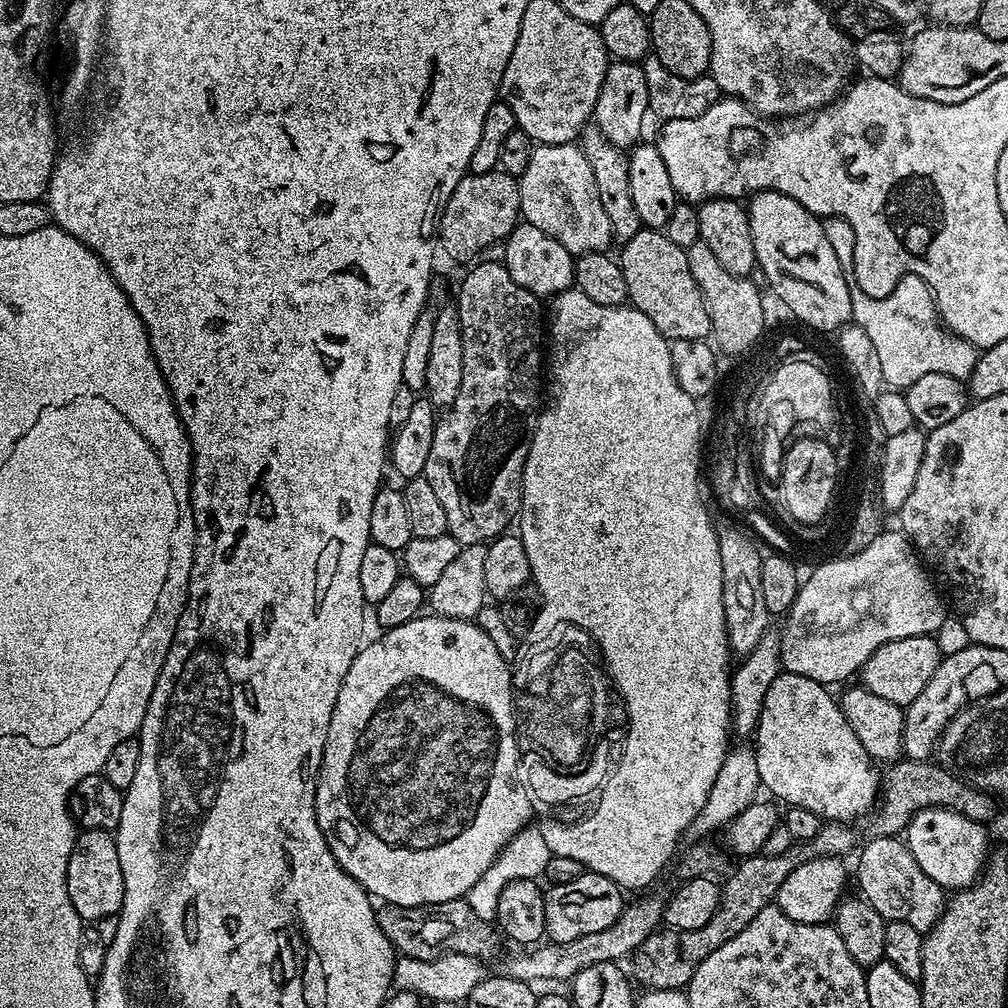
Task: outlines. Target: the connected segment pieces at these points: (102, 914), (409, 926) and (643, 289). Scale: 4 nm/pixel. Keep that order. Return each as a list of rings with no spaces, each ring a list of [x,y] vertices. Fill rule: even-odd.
[[[83,829],[74,842],[70,862],[66,866],[66,890],[81,921],[115,917],[124,901],[122,866],[118,862],[115,835],[106,829]]]
[[[464,898],[413,908],[384,904],[377,911],[376,917],[378,926],[386,934],[386,938],[390,938],[392,947],[400,956],[409,956],[415,960],[436,960],[446,952],[453,952],[487,958],[496,952],[496,940],[492,937],[493,925],[478,918],[478,914],[470,910],[467,899]]]
[[[641,227],[634,238],[623,241],[621,252],[618,252],[620,269],[626,278],[626,290],[631,307],[638,309],[667,340],[708,340],[712,336],[712,323],[706,302],[698,290],[698,282],[694,282],[694,274],[690,274],[690,262],[685,249],[674,246],[670,238],[663,231],[655,228]]]

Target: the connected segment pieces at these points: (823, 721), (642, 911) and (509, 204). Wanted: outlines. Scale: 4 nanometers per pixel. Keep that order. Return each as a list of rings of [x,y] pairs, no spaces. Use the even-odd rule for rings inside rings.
[[[781,671],[780,676],[770,682],[754,733],[758,774],[761,785],[769,788],[777,801],[785,800],[785,805],[810,810],[824,822],[856,822],[859,816],[867,817],[876,807],[882,776],[879,771],[876,773],[877,765],[872,756],[866,754],[866,746],[858,742],[858,734],[854,734],[837,697],[828,692],[831,691],[814,682],[814,678],[802,678],[802,674],[793,672]]]
[[[663,895],[644,896],[633,904],[632,901],[625,903],[614,926],[606,926],[606,930],[598,930],[595,934],[585,934],[583,938],[574,938],[574,942],[561,944],[544,942],[531,950],[520,950],[517,956],[512,956],[505,962],[502,968],[503,975],[529,982],[537,982],[536,980],[570,982],[579,972],[586,970],[586,966],[594,966],[594,962],[623,961],[623,956],[624,959],[631,957],[632,953],[642,946],[642,942],[646,942],[646,938],[650,938],[650,934],[661,927],[665,903]]]
[[[493,170],[486,174],[473,176],[465,174],[454,186],[454,194],[444,204],[444,210],[440,214],[438,221],[438,244],[444,247],[444,252],[452,260],[475,261],[476,253],[486,246],[498,244],[507,240],[508,235],[515,230],[516,225],[521,223],[519,200],[519,183],[517,177],[506,174],[499,170]]]

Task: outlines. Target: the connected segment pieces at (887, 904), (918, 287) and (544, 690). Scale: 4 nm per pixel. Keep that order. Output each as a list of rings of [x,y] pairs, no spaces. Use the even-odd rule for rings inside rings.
[[[873,836],[867,842],[869,844],[864,849],[863,847],[859,849],[860,861],[856,864],[856,872],[854,868],[854,880],[860,883],[859,895],[870,906],[874,906],[878,914],[882,914],[885,922],[889,920],[907,922],[909,926],[914,926],[914,930],[922,934],[928,933],[940,921],[940,916],[944,912],[945,888],[934,882],[934,878],[930,878],[930,874],[926,874],[926,870],[922,870],[918,862],[914,862],[914,854],[910,854],[908,845],[903,839],[895,836]]]
[[[911,274],[904,276],[896,284],[889,296],[874,298],[862,294],[858,287],[850,287],[852,303],[852,320],[859,328],[866,330],[870,343],[878,354],[878,363],[882,365],[882,378],[885,385],[892,390],[907,390],[911,384],[918,382],[926,374],[950,374],[954,378],[967,381],[968,375],[974,370],[978,359],[978,349],[948,331],[944,327],[940,314],[936,310],[936,297],[933,296],[928,283],[922,278]]]
[[[555,620],[539,638],[530,630],[523,635],[512,674],[514,708],[518,713],[518,752],[522,757],[518,779],[531,798],[537,817],[563,824],[592,820],[604,801],[608,784],[616,780],[620,764],[624,764],[624,752],[628,752],[628,740],[632,740],[628,696],[624,696],[616,672],[608,664],[608,652],[604,652],[604,644],[596,640],[592,628],[584,628],[577,620]]]

